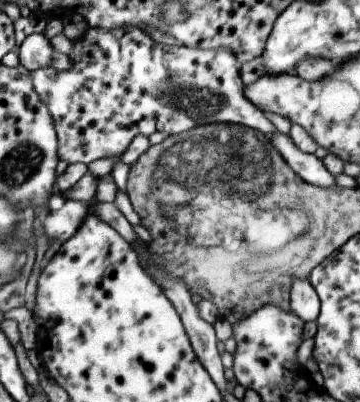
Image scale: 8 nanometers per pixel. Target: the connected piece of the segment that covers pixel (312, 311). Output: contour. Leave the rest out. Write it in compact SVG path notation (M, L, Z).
M292 279L289 309L302 323L315 323L319 312L319 299L307 279Z

